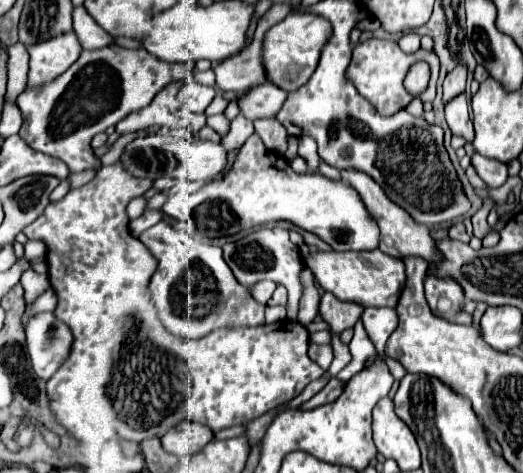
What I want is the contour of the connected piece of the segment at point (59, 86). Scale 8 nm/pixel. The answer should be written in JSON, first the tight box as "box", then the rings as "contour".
{"box":[16,46,186,172],"contour":[[[104,46],[104,50],[82,50],[82,54],[80,54],[80,58],[64,72],[64,74],[60,74],[60,78],[54,78],[52,82],[48,82],[48,86],[40,86],[40,88],[26,88],[18,98],[16,98],[16,102],[18,102],[18,108],[22,110],[22,116],[24,116],[24,124],[22,124],[22,128],[20,128],[20,136],[34,148],[34,150],[40,150],[40,152],[44,152],[44,154],[50,154],[50,156],[56,156],[56,158],[60,158],[60,160],[64,160],[66,162],[66,166],[68,166],[68,170],[70,172],[84,172],[84,170],[96,170],[96,168],[100,168],[100,158],[96,158],[94,156],[94,150],[92,150],[92,146],[90,146],[90,142],[92,142],[92,138],[98,134],[98,132],[104,132],[108,126],[116,126],[122,118],[126,118],[130,112],[134,112],[134,110],[140,110],[140,108],[144,108],[144,106],[148,106],[148,102],[152,102],[152,98],[164,88],[164,86],[168,86],[170,82],[174,82],[174,80],[180,80],[180,68],[186,68],[186,66],[180,66],[180,64],[170,64],[170,62],[162,62],[162,60],[158,60],[158,58],[154,58],[154,56],[150,56],[146,50],[130,50],[130,48],[122,48],[122,46]]]}

